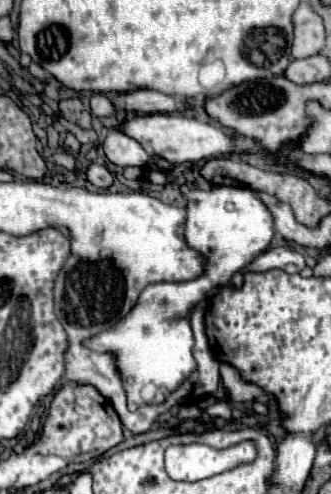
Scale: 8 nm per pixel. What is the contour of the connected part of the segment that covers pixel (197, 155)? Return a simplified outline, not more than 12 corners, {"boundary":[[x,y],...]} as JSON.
{"boundary":[[176,113],[132,115],[120,131],[172,165],[256,151],[254,139]]}

